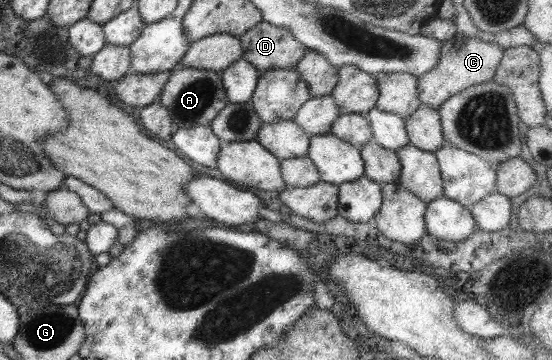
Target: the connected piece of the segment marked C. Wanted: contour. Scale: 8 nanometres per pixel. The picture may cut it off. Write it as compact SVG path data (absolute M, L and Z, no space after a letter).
M455 34L443 41L438 63L429 72L417 76L416 89L420 104L438 109L450 96L475 84L489 82L502 56L503 48L477 38Z

